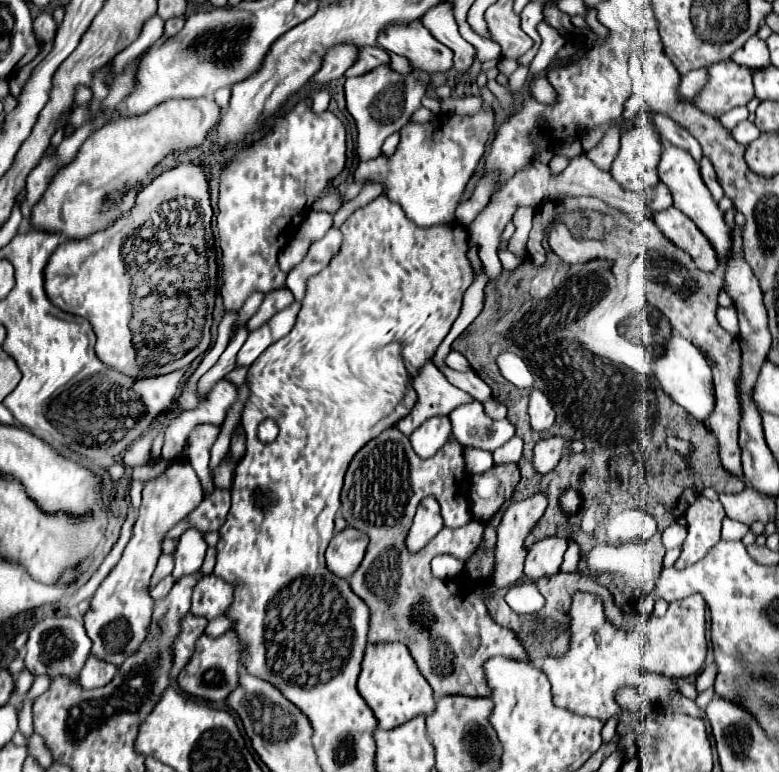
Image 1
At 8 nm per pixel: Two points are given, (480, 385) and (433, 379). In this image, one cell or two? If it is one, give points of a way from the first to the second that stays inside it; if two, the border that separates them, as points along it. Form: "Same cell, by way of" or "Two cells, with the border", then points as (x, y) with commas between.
Two cells, with the border (440, 368), (452, 385), (459, 387), (462, 391), (466, 391), (473, 400)

